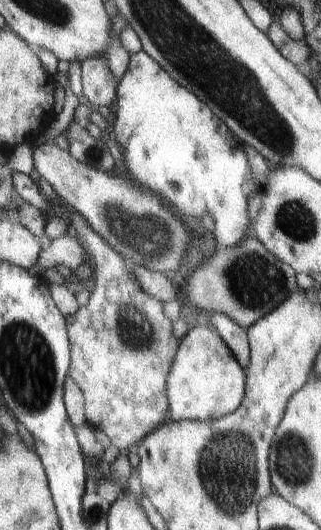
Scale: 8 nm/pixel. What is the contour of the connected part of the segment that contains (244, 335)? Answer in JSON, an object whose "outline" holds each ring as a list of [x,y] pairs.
{"outline":[[[215,313],[212,317],[212,326],[228,344],[236,359],[243,365],[248,373],[251,364],[251,345],[247,329],[238,325],[230,316]]]}

